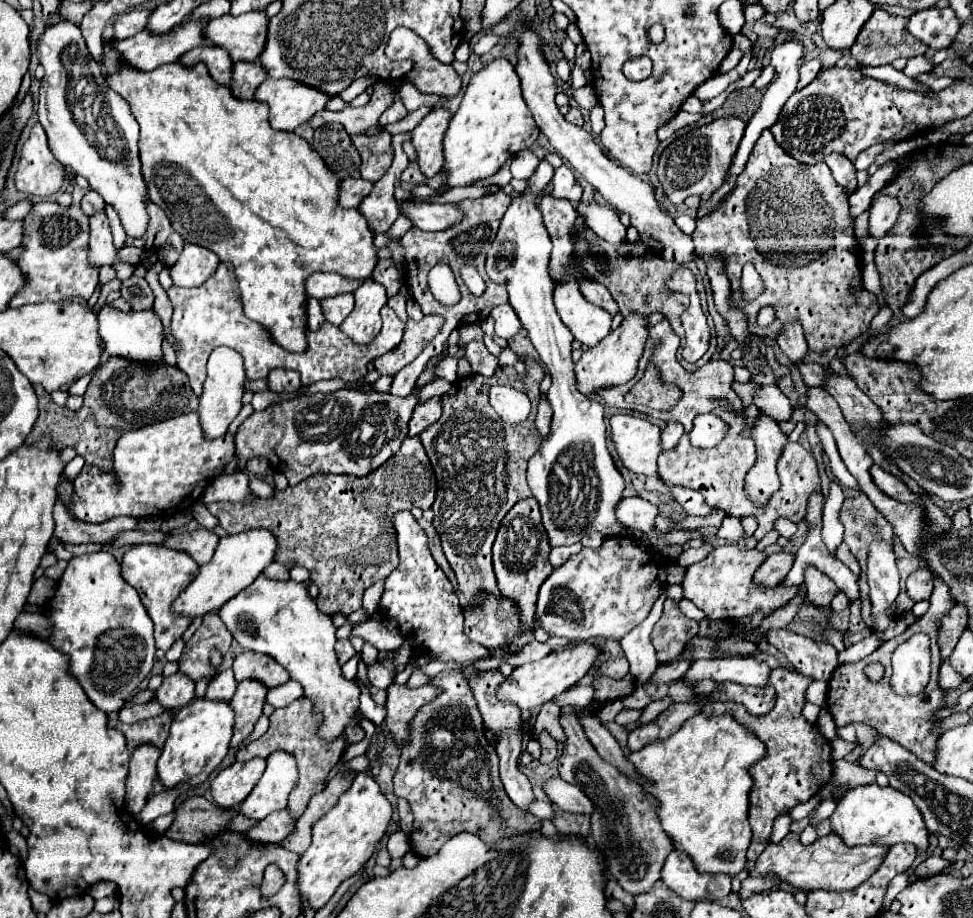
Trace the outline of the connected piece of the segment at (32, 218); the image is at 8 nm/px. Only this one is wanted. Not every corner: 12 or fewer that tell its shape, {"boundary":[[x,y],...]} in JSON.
{"boundary":[[41,201],[25,217],[27,275],[9,307],[89,299],[89,217]]}

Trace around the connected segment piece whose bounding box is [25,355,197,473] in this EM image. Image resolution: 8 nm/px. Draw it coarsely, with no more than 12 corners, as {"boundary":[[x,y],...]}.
{"boundary":[[119,355],[79,411],[41,389],[25,439],[107,473],[123,433],[197,411],[189,377]]}

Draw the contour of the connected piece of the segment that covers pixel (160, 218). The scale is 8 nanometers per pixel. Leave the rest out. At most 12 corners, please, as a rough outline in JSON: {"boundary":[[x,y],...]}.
{"boundary":[[145,199],[149,225],[143,237],[127,237],[125,247],[159,251],[171,245],[183,251],[177,235],[163,211]]}

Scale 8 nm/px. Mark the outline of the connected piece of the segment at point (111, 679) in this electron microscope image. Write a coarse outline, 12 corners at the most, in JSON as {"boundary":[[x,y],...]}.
{"boundary":[[105,551],[73,557],[51,645],[101,711],[155,663],[153,623]]}

